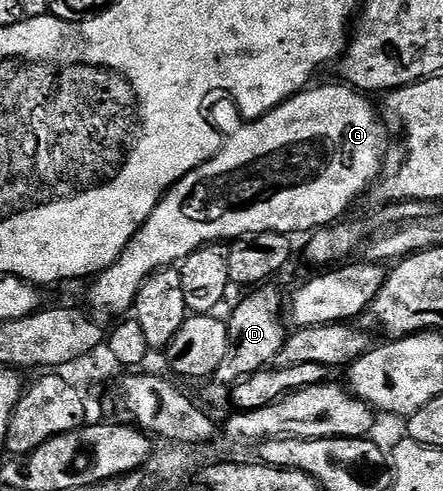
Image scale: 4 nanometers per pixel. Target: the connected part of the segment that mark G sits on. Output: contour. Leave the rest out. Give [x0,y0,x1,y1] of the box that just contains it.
[90,85,387,316]

